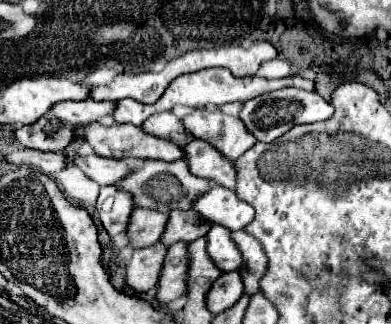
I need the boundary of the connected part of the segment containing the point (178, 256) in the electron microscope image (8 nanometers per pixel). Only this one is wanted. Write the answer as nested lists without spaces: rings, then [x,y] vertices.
[[[171,245],[167,249],[159,281],[157,281],[157,301],[171,303],[183,295],[183,277],[187,273],[187,245]]]

